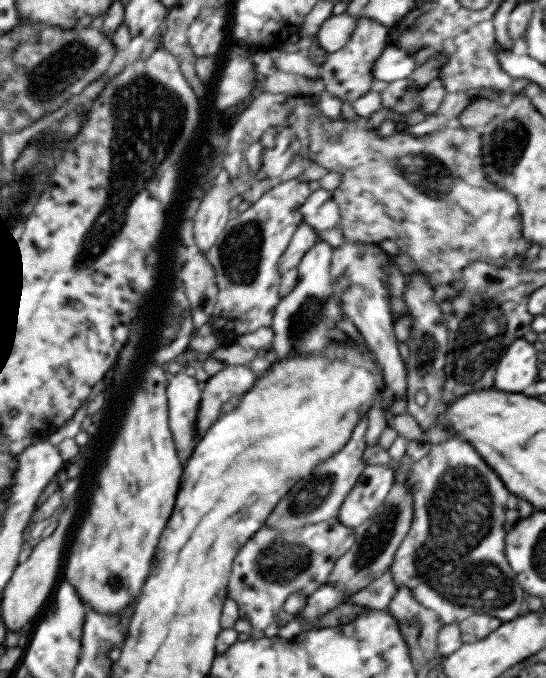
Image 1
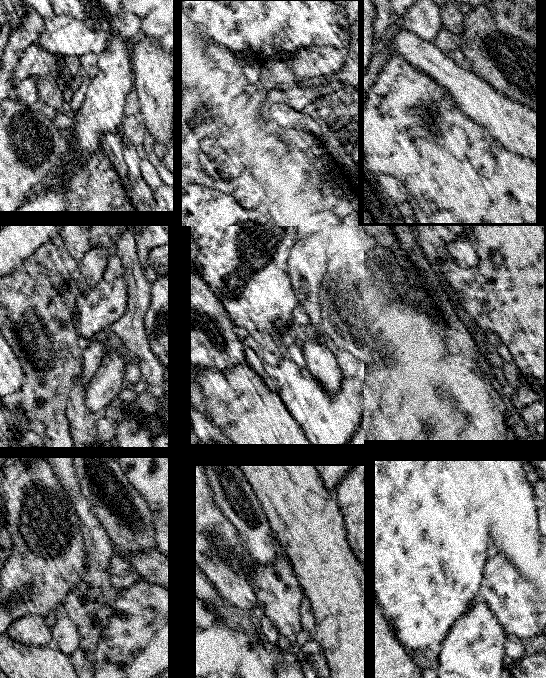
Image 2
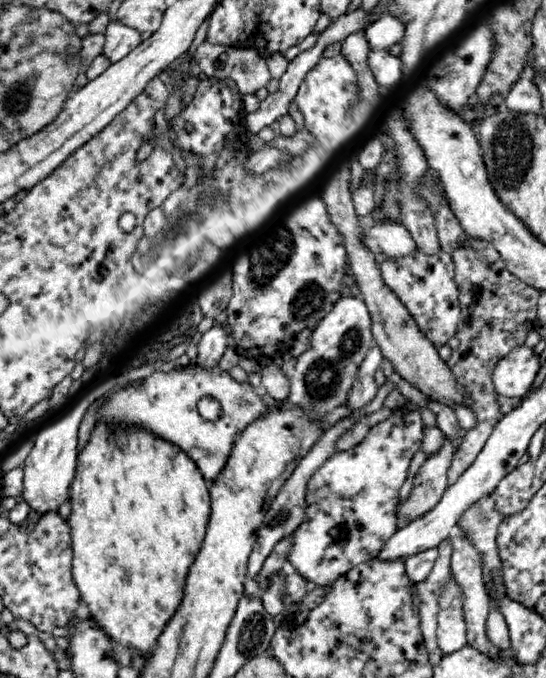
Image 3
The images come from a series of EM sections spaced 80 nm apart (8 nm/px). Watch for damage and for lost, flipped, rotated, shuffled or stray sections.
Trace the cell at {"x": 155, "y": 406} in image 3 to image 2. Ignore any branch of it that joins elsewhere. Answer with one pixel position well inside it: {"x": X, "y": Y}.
{"x": 327, "y": 422}

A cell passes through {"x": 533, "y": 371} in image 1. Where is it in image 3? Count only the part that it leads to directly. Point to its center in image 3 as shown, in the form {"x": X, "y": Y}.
{"x": 513, "y": 376}

